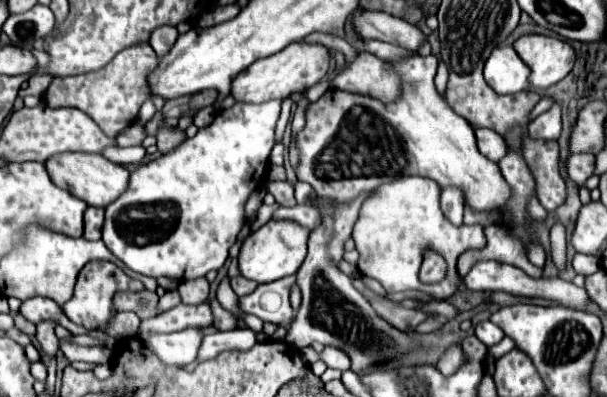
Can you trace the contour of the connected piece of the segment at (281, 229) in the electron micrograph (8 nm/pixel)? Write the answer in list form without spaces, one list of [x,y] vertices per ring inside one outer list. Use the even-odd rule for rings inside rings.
[[[270,219],[266,225],[262,225],[258,231],[246,237],[242,243],[238,261],[240,261],[240,275],[246,279],[252,279],[256,283],[270,283],[274,279],[282,279],[288,275],[296,275],[300,269],[304,255],[306,255],[306,241],[308,241],[308,229],[300,227],[294,221],[274,221]]]

